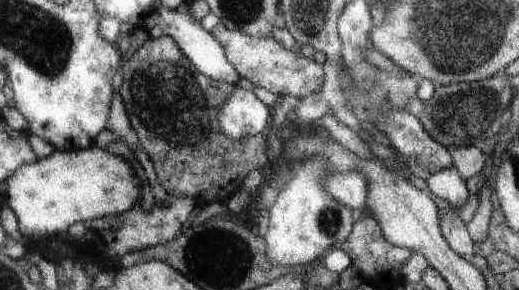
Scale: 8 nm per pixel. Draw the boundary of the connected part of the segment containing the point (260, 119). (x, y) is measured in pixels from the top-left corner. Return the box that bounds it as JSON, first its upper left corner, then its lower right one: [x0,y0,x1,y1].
[217,85,271,139]

